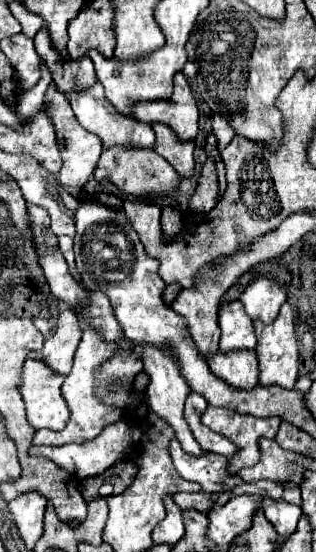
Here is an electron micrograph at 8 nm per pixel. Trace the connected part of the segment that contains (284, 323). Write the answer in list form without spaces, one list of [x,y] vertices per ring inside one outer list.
[[[283,303],[277,319],[269,325],[263,325],[261,321],[255,323],[255,333],[257,333],[257,359],[259,359],[259,383],[263,387],[279,385],[283,389],[293,389],[297,377],[299,377],[299,347],[297,347],[297,337],[295,337],[295,313],[289,303]]]

